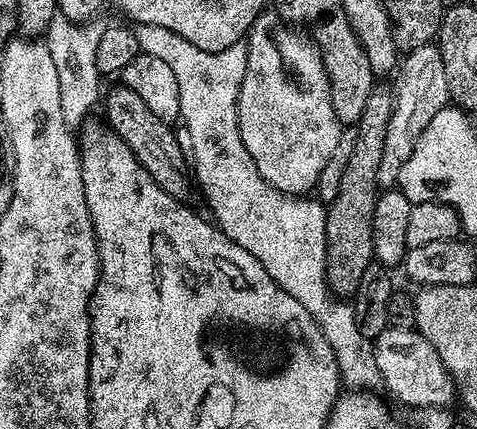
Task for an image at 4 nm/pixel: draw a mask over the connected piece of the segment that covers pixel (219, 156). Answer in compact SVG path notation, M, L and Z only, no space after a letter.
M163 22L154 24L141 24L134 29L135 37L139 43L140 53L152 56L153 58L161 58L161 62L169 65L169 70L173 70L173 78L177 78L177 90L179 91L179 116L181 124L187 127L187 136L191 139L191 148L189 144L189 156L195 159L193 162L193 176L199 179L199 184L203 187L203 196L207 199L207 204L211 207L210 215L213 217L214 223L226 234L233 242L237 242L237 246L241 246L241 250L249 250L249 254L253 254L253 258L257 258L257 262L261 262L261 266L265 266L265 270L269 274L269 278L273 278L276 284L281 286L281 290L285 290L289 294L293 294L293 298L297 298L297 302L301 302L301 306L305 306L305 310L311 315L312 320L319 323L319 329L323 331L323 337L329 342L329 346L335 355L335 361L339 367L339 374L344 385L350 386L355 390L379 390L383 388L383 379L381 372L377 370L377 362L375 361L375 353L372 345L361 334L361 330L355 324L355 309L350 303L347 304L343 300L334 300L332 293L327 286L327 208L324 207L318 199L312 198L289 198L284 192L278 192L273 186L269 186L269 182L265 182L265 178L261 178L259 171L255 169L253 158L249 158L249 150L245 150L245 142L241 142L241 134L239 133L239 119L237 118L237 102L239 101L239 91L241 90L241 78L245 78L245 62L247 61L246 43L228 44L220 47L218 50L208 50L206 47L194 44L193 42L185 42L185 38L181 38L181 34L173 34L173 30Z

